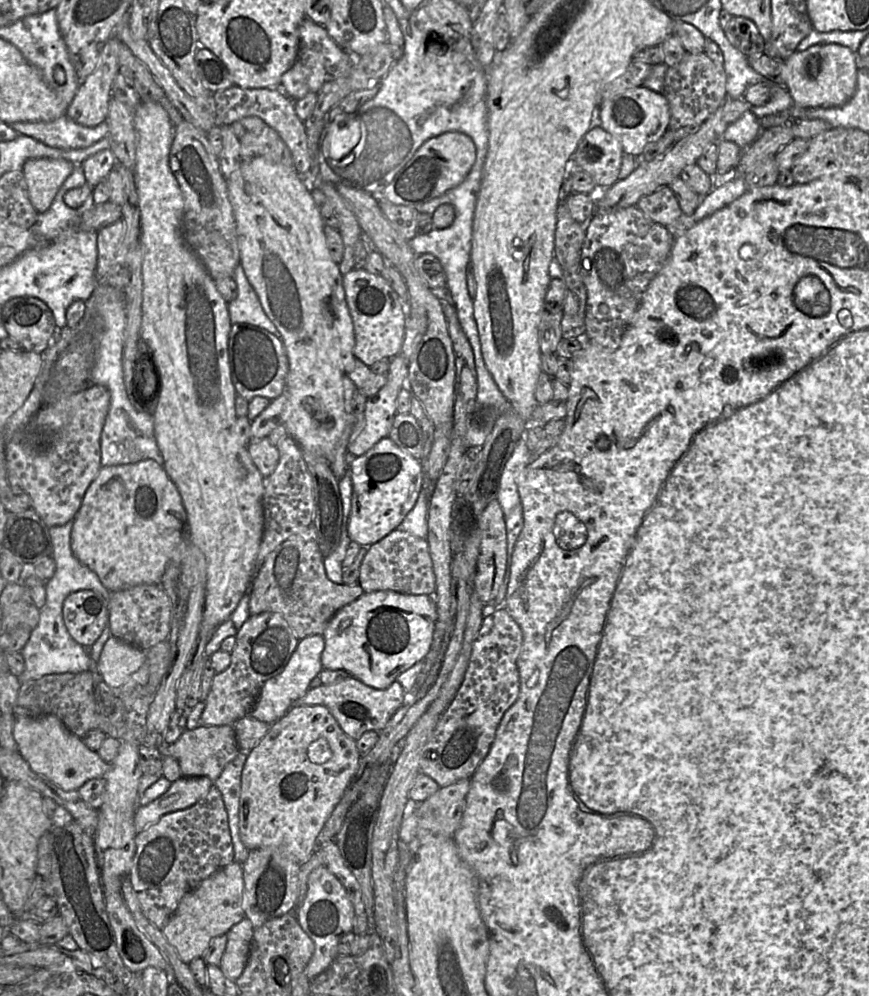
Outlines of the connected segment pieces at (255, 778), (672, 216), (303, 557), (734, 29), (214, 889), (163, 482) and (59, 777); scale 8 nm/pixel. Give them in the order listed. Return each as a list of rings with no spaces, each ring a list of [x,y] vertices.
[[[291,706],[291,708],[286,712],[284,716],[271,724],[267,734],[260,741],[260,743],[249,752],[245,761],[241,777],[241,794],[239,805],[239,829],[240,837],[242,842],[244,843],[244,846],[248,850],[272,850],[299,864],[307,862],[318,847],[318,836],[327,819],[330,817],[337,804],[341,801],[347,788],[355,779],[360,766],[360,758],[361,755],[357,749],[356,741],[350,738],[341,729],[336,719],[325,706]]]
[[[669,186],[643,196],[636,206],[652,221],[666,227],[678,222],[682,215],[679,203]]]
[[[310,526],[290,536],[279,544],[258,567],[250,588],[249,613],[279,613],[302,640],[324,632],[331,618],[344,606],[356,600],[364,591],[359,584],[335,584],[326,575],[315,529]]]
[[[734,16],[723,30],[730,44],[746,56],[765,55],[765,41],[753,21]]]
[[[233,861],[201,881],[183,897],[178,908],[162,929],[168,942],[175,948],[182,962],[188,964],[196,958],[201,958],[213,938],[220,935],[227,935],[235,924],[245,918],[243,910],[243,891],[243,864]]]
[[[146,459],[100,469],[73,519],[70,542],[74,556],[98,575],[106,589],[116,591],[141,584],[160,584],[173,551],[186,536],[186,510],[176,485],[161,463]]]
[[[54,715],[15,717],[13,737],[17,752],[31,770],[63,790],[78,790],[85,782],[104,777],[109,769],[109,763],[97,751],[89,749],[82,738],[72,734]]]

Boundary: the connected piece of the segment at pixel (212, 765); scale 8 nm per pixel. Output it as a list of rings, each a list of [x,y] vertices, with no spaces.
[[[234,725],[199,726],[192,730],[186,729],[174,743],[164,742],[159,749],[165,758],[177,759],[182,777],[206,776],[213,782],[241,751],[236,740]]]

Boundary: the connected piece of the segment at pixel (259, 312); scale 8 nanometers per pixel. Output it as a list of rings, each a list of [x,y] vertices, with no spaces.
[[[240,263],[236,266],[233,277],[237,285],[237,294],[236,297],[228,303],[231,324],[251,324],[280,337],[277,328],[264,312],[259,298],[247,280]]]

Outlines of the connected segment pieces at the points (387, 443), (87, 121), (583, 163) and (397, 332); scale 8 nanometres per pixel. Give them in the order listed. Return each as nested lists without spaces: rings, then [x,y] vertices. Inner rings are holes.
[[[388,437],[364,455],[351,457],[348,474],[352,480],[348,535],[361,546],[370,546],[399,527],[414,507],[425,479],[421,460],[400,449]]]
[[[113,35],[104,44],[94,71],[80,83],[65,116],[74,122],[94,127],[106,121],[111,86],[118,73],[119,38]]]
[[[596,125],[584,135],[573,159],[580,170],[592,177],[596,187],[608,188],[619,180],[623,153],[619,139]]]
[[[352,269],[342,279],[349,313],[351,315],[355,346],[354,356],[367,366],[401,353],[405,338],[406,315],[399,295],[381,276],[363,269]]]

